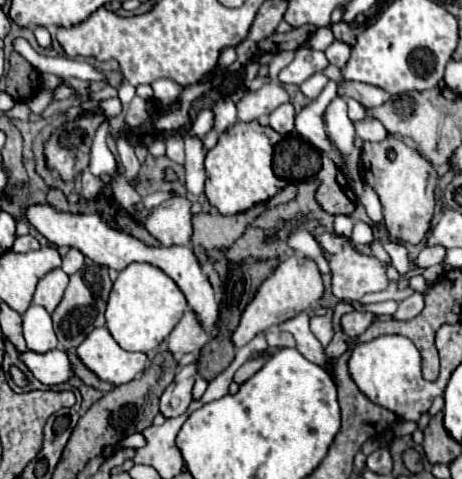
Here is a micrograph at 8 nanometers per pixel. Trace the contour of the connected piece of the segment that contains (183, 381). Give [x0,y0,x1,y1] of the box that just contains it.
[160,362,198,418]

